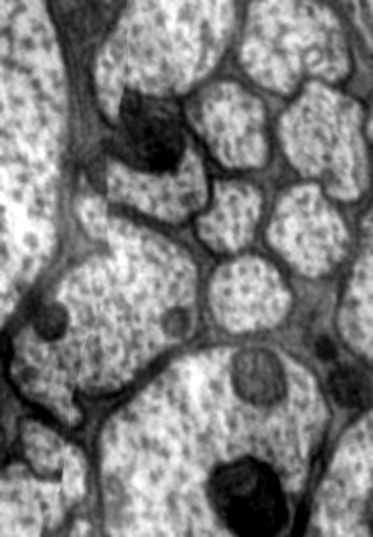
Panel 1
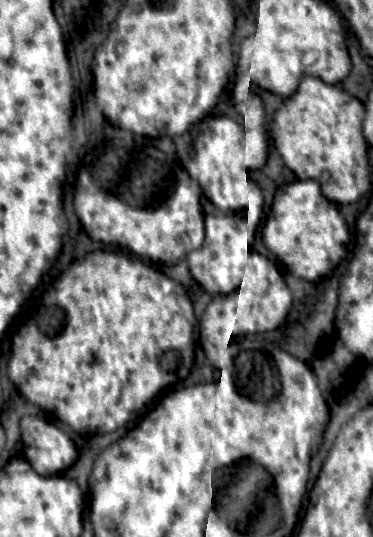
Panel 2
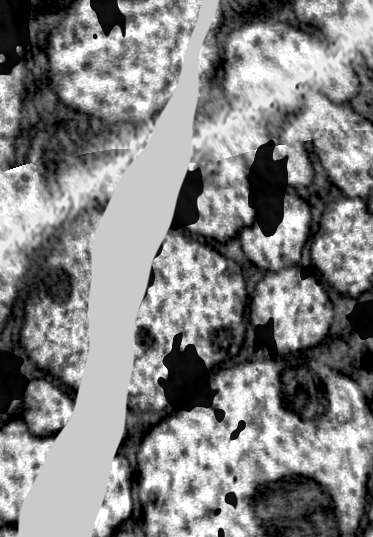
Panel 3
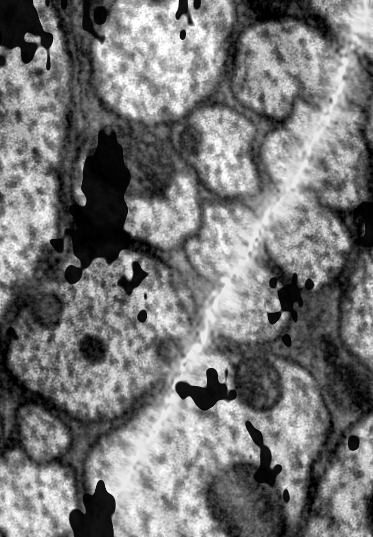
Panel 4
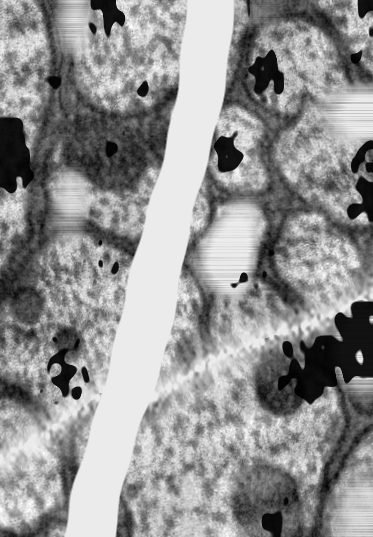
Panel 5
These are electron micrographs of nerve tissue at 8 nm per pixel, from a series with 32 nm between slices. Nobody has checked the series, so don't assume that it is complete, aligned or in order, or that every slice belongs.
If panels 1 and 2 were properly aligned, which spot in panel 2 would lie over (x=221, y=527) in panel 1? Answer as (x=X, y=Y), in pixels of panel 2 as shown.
(x=219, y=528)

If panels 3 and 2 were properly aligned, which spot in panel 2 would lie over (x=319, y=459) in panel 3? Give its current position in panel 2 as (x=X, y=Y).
(x=265, y=440)

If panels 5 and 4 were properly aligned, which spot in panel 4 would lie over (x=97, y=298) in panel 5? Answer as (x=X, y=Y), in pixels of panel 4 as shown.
(x=126, y=305)

